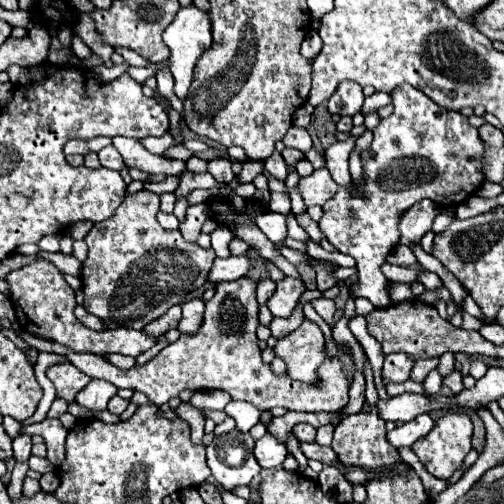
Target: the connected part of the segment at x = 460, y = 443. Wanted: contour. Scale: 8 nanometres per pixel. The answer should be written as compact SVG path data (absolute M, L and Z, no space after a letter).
M446 414L424 440L412 446L412 450L432 476L448 480L470 452L470 436L472 422L466 414Z

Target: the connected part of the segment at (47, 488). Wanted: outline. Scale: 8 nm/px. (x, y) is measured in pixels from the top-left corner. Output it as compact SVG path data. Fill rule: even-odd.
M53 471L43 474L39 480L42 490L45 492L54 493L60 485L60 479L58 474Z

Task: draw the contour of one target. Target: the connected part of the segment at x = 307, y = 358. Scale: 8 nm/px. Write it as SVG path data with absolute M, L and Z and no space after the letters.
M304 320L298 330L276 342L274 354L286 362L292 380L312 386L320 380L316 370L324 362L324 334L314 322Z

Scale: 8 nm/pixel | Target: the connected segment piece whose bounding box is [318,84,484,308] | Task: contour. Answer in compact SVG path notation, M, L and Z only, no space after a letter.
M400 84L398 88L394 88L390 92L390 98L394 112L388 118L380 120L380 124L374 128L374 140L370 148L360 154L364 168L364 184L360 188L356 184L352 184L352 188L338 186L338 192L332 196L332 200L322 206L324 216L318 220L324 238L332 246L336 246L336 250L340 250L342 254L350 254L358 262L358 280L350 284L350 296L368 298L374 308L390 306L386 290L388 280L382 274L380 266L386 262L386 256L400 244L400 216L422 198L430 198L438 206L458 206L460 202L470 198L480 188L480 184L484 184L484 174L480 166L484 144L478 136L478 128L468 124L468 116L440 108L424 92L410 84Z

